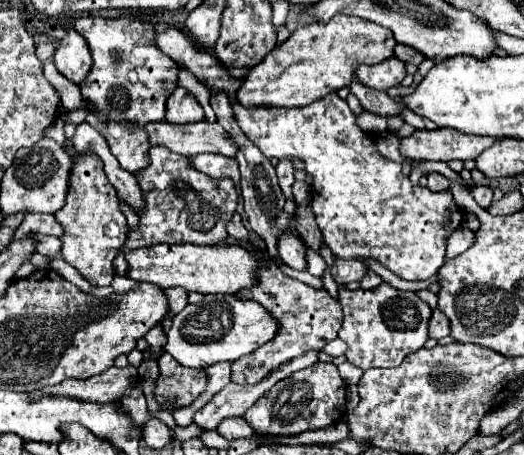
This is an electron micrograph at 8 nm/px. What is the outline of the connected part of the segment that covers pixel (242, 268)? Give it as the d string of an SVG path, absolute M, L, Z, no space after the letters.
M161 243L145 249L135 249L125 253L125 261L129 265L127 277L133 281L157 283L163 289L185 287L187 291L199 293L237 293L239 289L253 285L257 267L267 267L265 261L249 255L249 251L241 247L199 247L191 243Z

